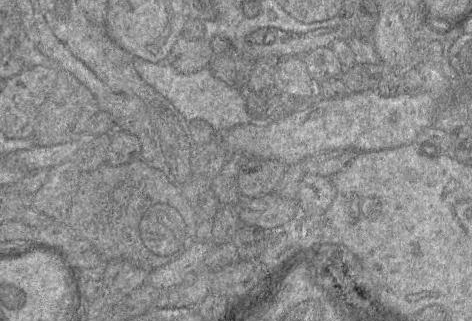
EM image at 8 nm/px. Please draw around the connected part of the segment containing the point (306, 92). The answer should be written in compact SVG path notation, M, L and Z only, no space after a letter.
M303 56L280 58L274 74L274 86L295 98L316 95L316 83L307 71Z

